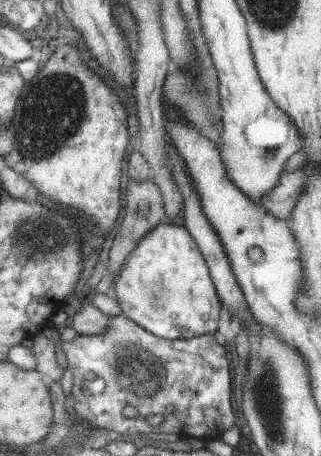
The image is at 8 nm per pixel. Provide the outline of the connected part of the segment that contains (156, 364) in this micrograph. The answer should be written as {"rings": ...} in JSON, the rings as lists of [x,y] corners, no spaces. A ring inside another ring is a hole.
{"rings":[[[124,314],[118,316],[109,317],[109,327],[106,329],[106,332],[102,334],[95,334],[90,336],[89,334],[79,334],[72,342],[62,342],[63,351],[65,352],[68,360],[69,367],[73,372],[73,389],[72,394],[75,398],[75,410],[74,414],[78,420],[86,422],[88,425],[94,425],[96,429],[107,429],[109,431],[115,431],[122,434],[139,434],[139,433],[164,433],[168,434],[190,434],[192,438],[202,438],[204,439],[214,439],[220,438],[221,435],[232,429],[235,426],[235,420],[237,419],[232,412],[232,374],[230,374],[230,356],[228,354],[229,345],[220,345],[214,335],[204,334],[202,336],[196,336],[194,338],[178,338],[176,340],[168,340],[166,338],[160,338],[148,330],[144,330],[142,326],[138,326],[136,322],[130,320]],[[168,405],[174,406],[172,411],[169,411],[169,408],[166,408]],[[126,406],[134,406],[135,409],[138,409],[138,416],[134,418],[126,418],[123,414],[124,408]],[[160,414],[164,416],[164,422],[159,426],[152,426],[148,422],[148,416]]]}

